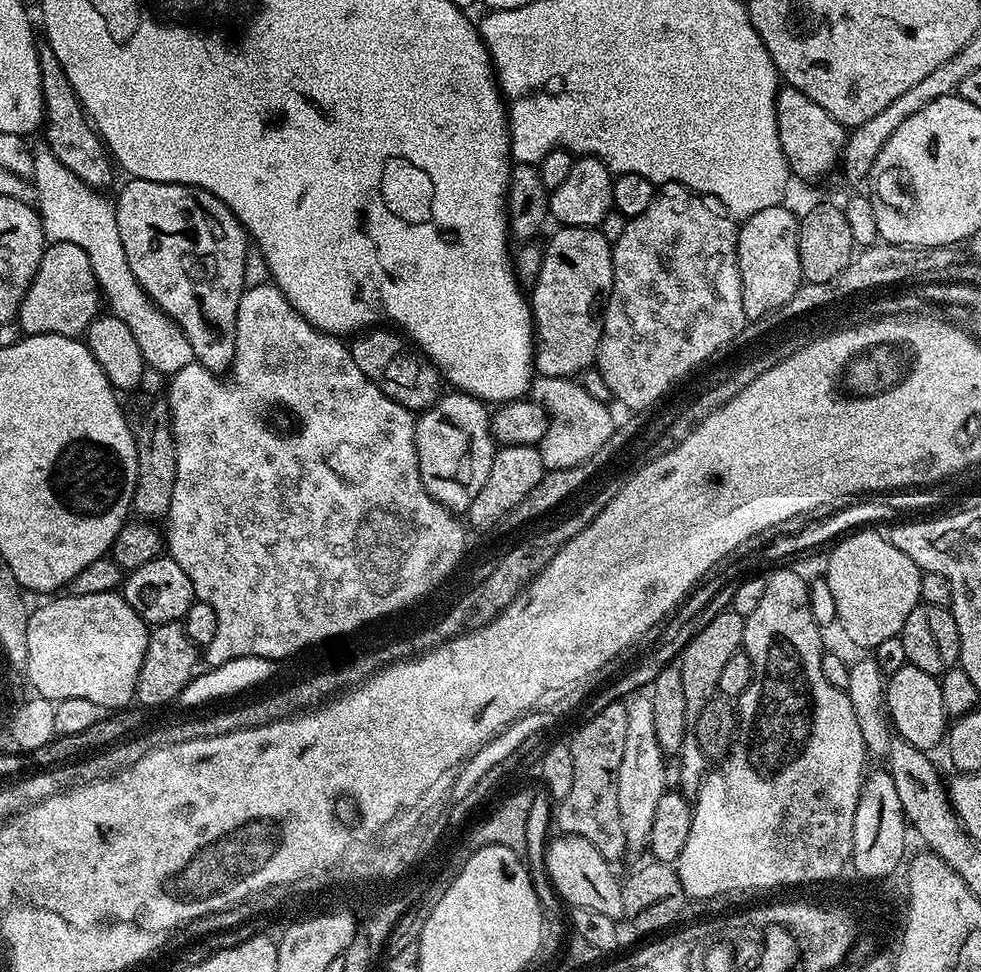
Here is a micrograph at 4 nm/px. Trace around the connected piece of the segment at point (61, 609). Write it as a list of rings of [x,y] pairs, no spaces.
[[[107,592],[106,594],[82,594],[81,596],[73,596],[71,594],[65,594],[65,596],[57,595],[55,598],[57,600],[52,600],[49,602],[49,604],[44,604],[41,606],[41,608],[34,607],[31,609],[30,615],[28,617],[28,625],[26,626],[26,637],[27,637],[27,653],[29,655],[28,658],[28,673],[27,673],[27,683],[32,683],[32,692],[35,693],[35,695],[38,695],[42,697],[44,700],[50,700],[50,701],[58,701],[58,700],[65,700],[66,698],[87,698],[89,702],[98,702],[98,706],[102,706],[106,710],[119,710],[123,709],[125,706],[131,705],[133,703],[134,697],[136,695],[136,683],[138,682],[138,674],[140,673],[140,670],[142,668],[142,658],[146,654],[146,646],[148,645],[148,634],[150,631],[149,625],[145,624],[144,619],[139,616],[138,613],[133,610],[132,607],[124,600],[123,595],[117,594],[116,592]]]

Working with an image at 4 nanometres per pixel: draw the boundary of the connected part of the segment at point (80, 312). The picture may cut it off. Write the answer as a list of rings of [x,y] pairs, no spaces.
[[[73,242],[49,243],[28,292],[20,303],[18,323],[21,333],[80,338],[101,312],[102,293],[85,250]]]

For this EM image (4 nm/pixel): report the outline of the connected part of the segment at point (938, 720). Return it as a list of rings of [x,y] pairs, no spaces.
[[[907,663],[902,670],[898,670],[898,674],[887,677],[886,712],[895,735],[921,752],[931,753],[932,748],[945,743],[950,717],[944,711],[939,679],[926,674],[926,670],[918,670]]]

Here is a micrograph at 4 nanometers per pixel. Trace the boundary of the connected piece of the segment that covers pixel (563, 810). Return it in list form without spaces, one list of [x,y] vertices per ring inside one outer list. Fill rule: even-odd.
[[[620,702],[606,706],[600,716],[585,719],[585,724],[573,734],[570,747],[574,754],[574,786],[570,786],[570,794],[559,800],[554,808],[554,824],[560,827],[563,835],[586,838],[586,842],[590,842],[590,846],[600,851],[609,862],[622,859],[624,848],[629,847],[618,810],[618,766],[622,766],[622,746],[626,746],[625,711],[625,705]]]

